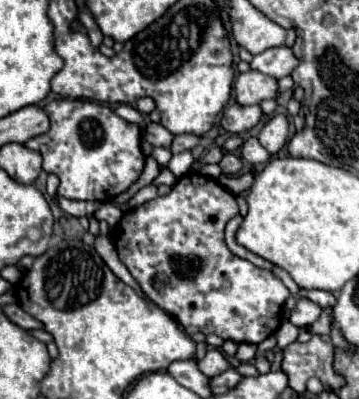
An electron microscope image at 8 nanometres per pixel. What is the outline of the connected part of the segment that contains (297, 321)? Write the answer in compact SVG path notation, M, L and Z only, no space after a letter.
M298 298L298 304L296 304L296 308L292 310L292 314L290 314L290 322L292 322L294 326L302 328L302 326L312 324L312 322L320 316L320 312L322 312L322 310L318 308L318 304L314 304L314 302L306 300L306 298Z

